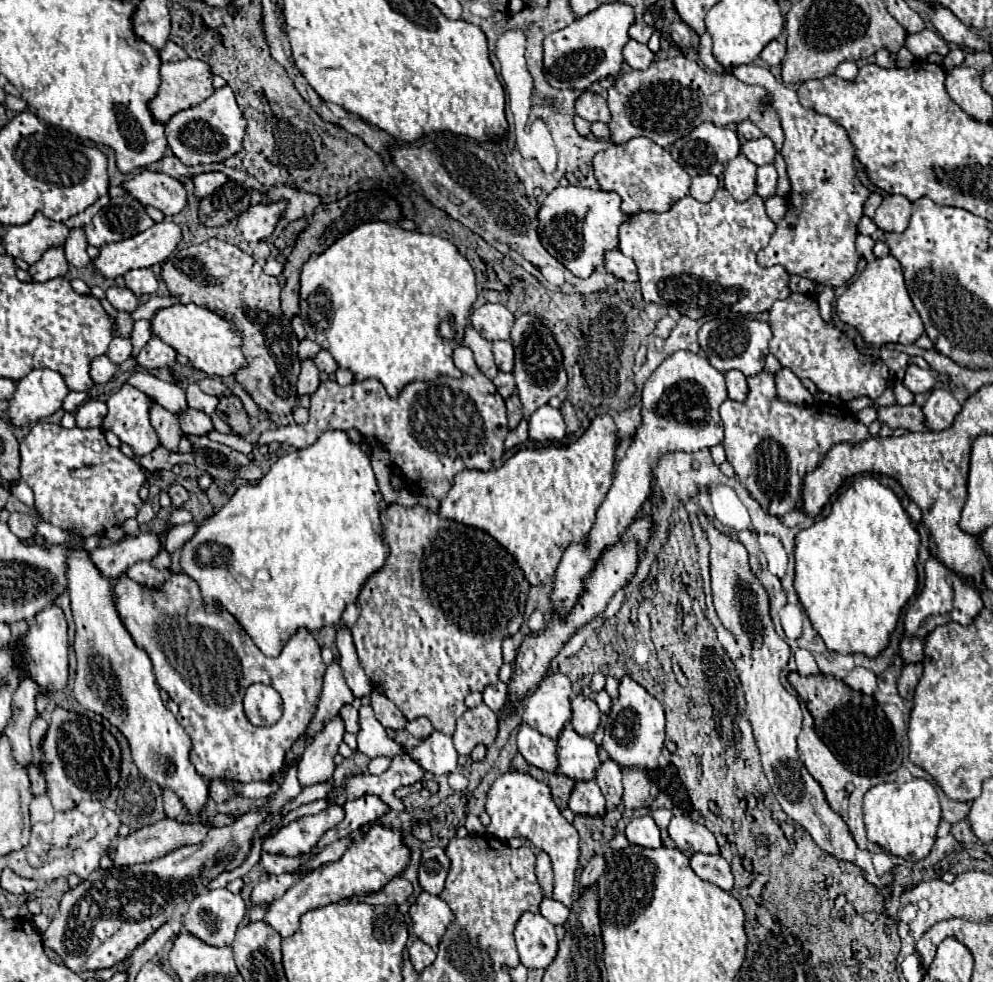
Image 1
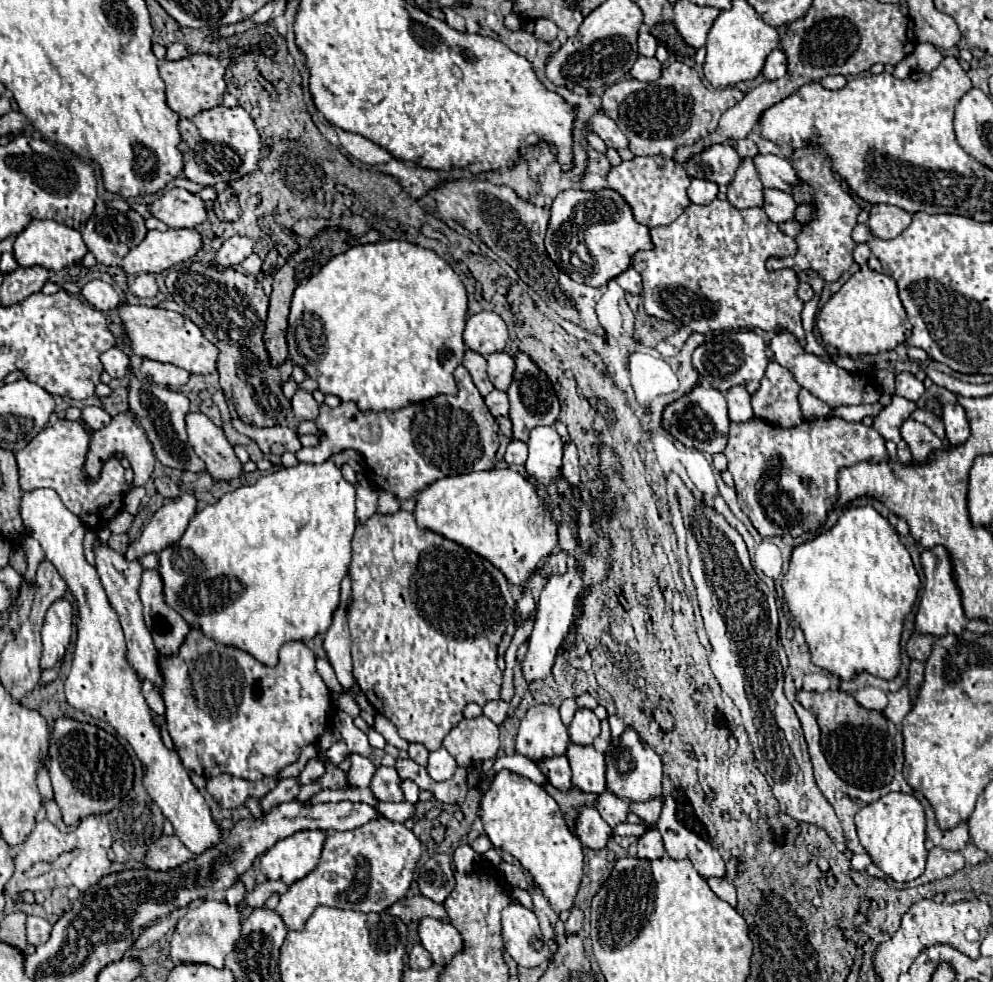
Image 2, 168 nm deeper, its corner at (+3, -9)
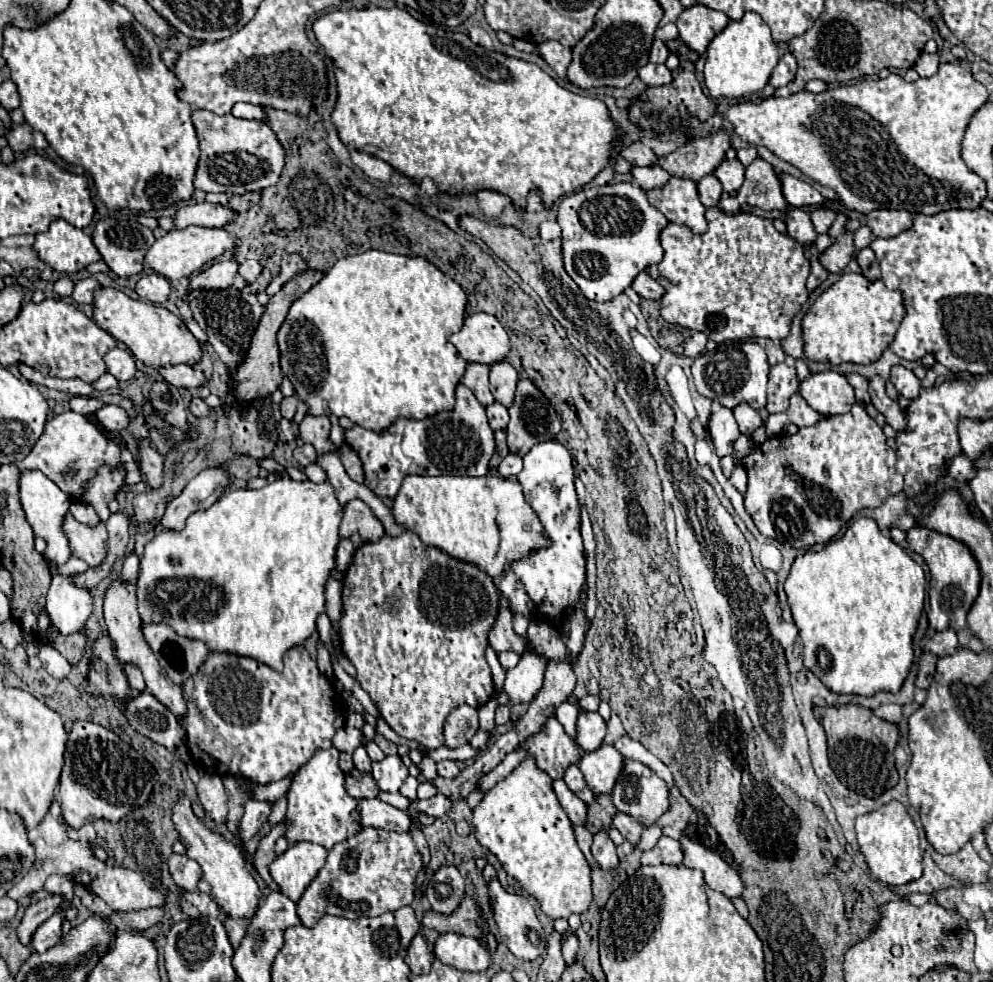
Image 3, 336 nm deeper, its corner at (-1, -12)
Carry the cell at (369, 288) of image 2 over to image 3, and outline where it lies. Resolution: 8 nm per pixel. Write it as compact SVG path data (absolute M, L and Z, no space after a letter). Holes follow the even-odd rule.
M364 251L358 255L348 255L348 257L338 259L308 293L304 293L300 299L296 299L292 303L292 307L286 315L286 321L282 323L282 327L278 331L280 367L282 367L284 377L288 377L292 381L294 395L298 397L298 401L304 401L308 405L308 415L314 415L314 417L326 415L326 409L330 409L336 417L348 417L352 423L356 423L364 429L382 433L398 417L424 419L424 417L436 415L440 411L450 411L454 407L454 389L460 383L468 363L458 355L456 347L448 341L448 337L462 329L464 309L466 309L466 293L462 291L462 287L422 257L406 257L406 255L394 255L394 253L384 253L384 251Z

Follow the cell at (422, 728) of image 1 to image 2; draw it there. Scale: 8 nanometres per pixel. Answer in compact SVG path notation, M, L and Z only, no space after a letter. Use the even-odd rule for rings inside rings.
M412 742L412 744L408 746L408 756L410 756L414 762L418 762L420 766L426 766L426 762L428 762L428 750L426 750L424 744L418 744L418 742Z

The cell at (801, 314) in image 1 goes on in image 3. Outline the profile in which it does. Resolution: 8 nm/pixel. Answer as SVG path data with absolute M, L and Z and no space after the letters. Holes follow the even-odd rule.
M836 371L810 375L800 383L800 395L816 413L824 417L848 413L850 407L856 403L852 385L846 381L844 375Z

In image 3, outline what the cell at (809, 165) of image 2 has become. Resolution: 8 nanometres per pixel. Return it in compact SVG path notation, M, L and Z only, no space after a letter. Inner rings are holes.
M840 213L838 219L834 221L834 225L832 225L830 231L828 231L828 235L834 237L834 245L820 255L822 265L824 265L830 273L840 273L840 271L848 265L848 261L852 259L852 253L854 253L852 233L846 233L846 229L844 229L846 223L848 223L848 219Z

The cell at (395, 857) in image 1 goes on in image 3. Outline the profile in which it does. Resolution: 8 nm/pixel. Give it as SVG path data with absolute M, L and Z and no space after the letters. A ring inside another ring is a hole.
M368 827L356 837L350 837L344 843L332 847L326 865L318 871L316 879L308 885L302 899L298 901L298 917L306 927L312 927L326 913L346 919L358 919L362 915L376 917L386 911L396 911L414 901L414 881L420 869L422 857L408 833Z

